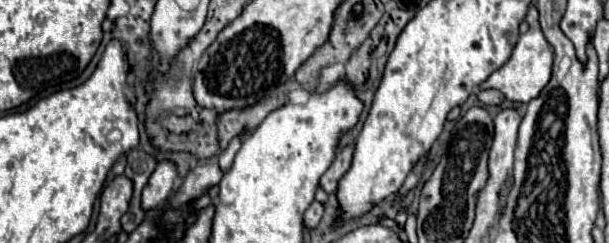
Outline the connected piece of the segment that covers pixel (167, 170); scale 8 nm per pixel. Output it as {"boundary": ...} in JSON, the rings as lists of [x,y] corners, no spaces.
{"boundary":[[[159,162],[155,172],[151,174],[147,186],[143,188],[141,208],[145,212],[161,208],[167,202],[167,198],[171,196],[171,192],[173,192],[175,178],[177,178],[175,164],[171,164],[171,162]]]}

